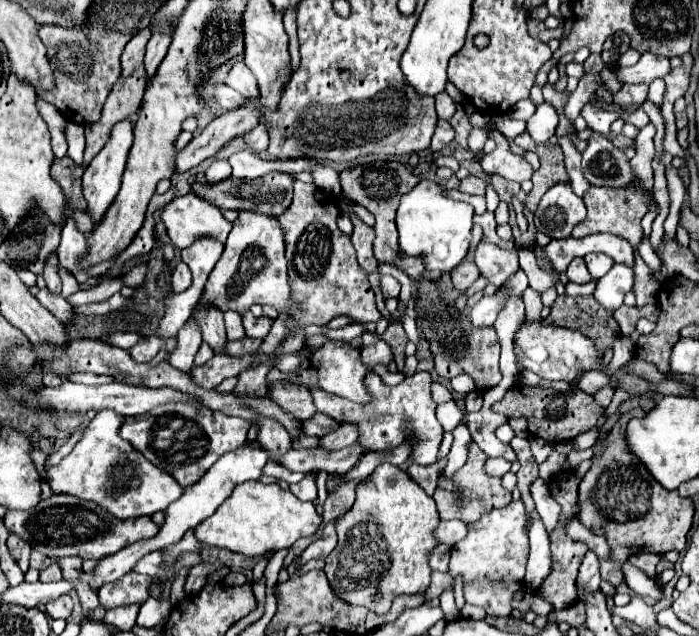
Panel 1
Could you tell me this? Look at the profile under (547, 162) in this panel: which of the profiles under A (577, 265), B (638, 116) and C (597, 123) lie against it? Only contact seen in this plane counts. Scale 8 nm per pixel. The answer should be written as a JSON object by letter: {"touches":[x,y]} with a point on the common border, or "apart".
{"A":"apart","B":"apart","C":"apart"}

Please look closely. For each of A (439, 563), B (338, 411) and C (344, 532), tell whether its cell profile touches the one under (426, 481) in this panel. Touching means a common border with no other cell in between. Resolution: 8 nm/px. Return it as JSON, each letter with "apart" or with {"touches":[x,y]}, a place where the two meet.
{"A":"apart","B":{"touches":[421,464]},"C":{"touches":[418,484]}}

